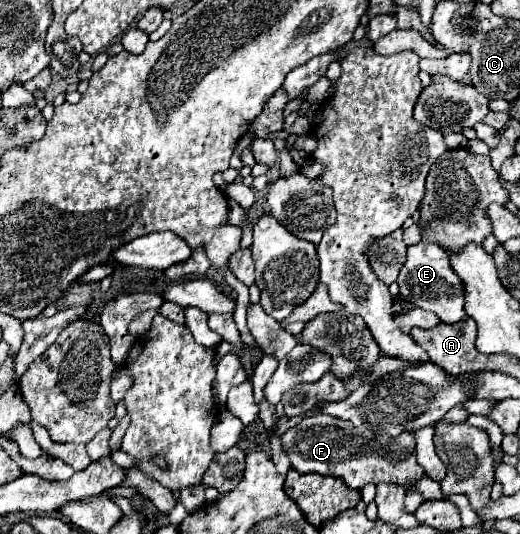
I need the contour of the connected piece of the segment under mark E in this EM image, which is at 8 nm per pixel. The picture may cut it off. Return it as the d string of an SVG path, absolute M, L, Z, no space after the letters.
M420 240L418 244L408 246L406 262L398 274L398 286L400 286L402 298L406 298L408 302L416 304L422 310L434 312L440 318L440 322L454 324L454 322L460 322L462 318L466 318L466 312L462 308L462 304L464 304L462 282L450 268L446 250L442 250L438 244Z

